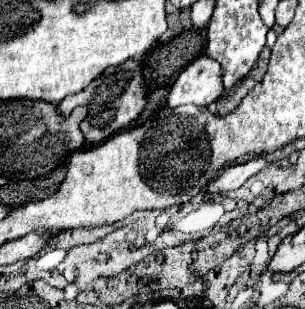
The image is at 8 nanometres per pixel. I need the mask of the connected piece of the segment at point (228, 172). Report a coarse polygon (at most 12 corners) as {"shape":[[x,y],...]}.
{"shape":[[265,155],[229,165],[208,184],[208,194],[239,189],[259,173],[269,159]]}

